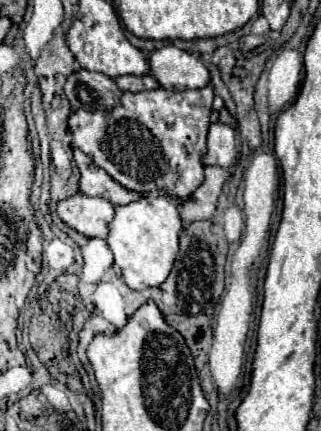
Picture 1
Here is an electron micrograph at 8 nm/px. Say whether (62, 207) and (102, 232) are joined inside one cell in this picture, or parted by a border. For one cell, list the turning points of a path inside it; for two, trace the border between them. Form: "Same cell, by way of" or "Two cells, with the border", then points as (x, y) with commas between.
Same cell, by way of (68, 216)

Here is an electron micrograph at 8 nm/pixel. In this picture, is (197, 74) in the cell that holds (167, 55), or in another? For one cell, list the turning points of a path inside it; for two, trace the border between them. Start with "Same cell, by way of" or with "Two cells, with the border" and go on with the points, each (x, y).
Same cell, by way of (181, 66)

